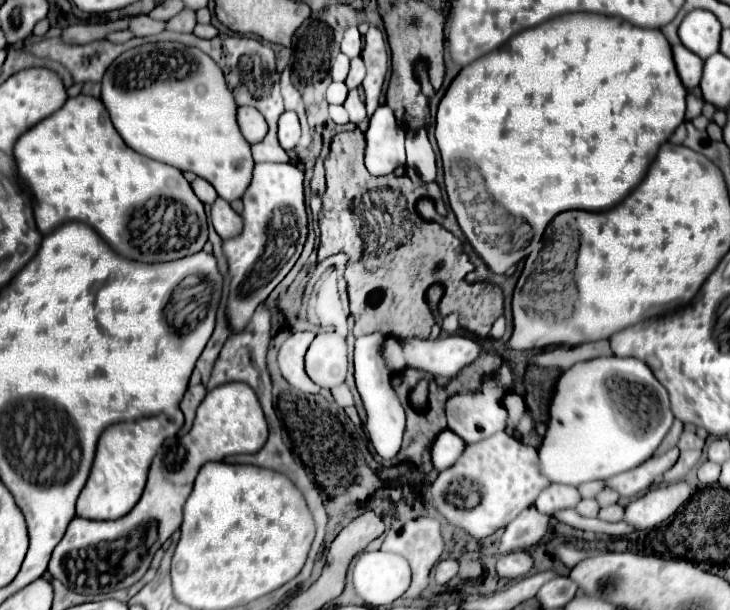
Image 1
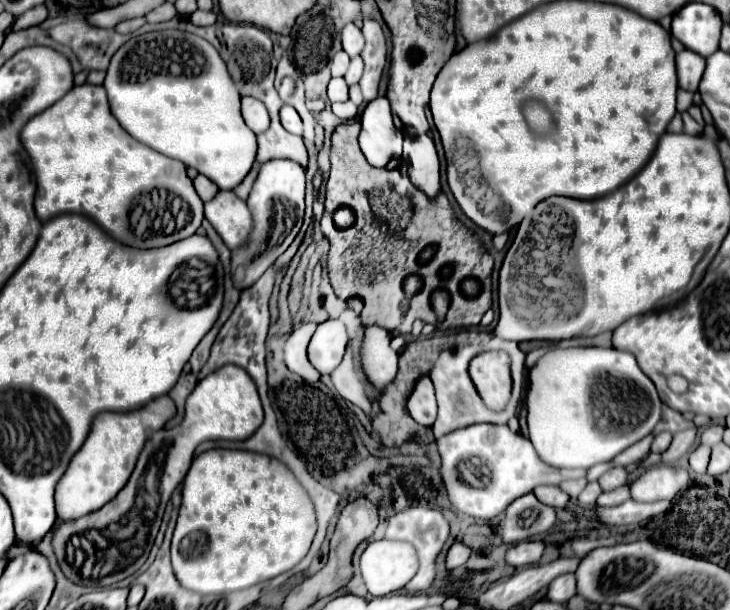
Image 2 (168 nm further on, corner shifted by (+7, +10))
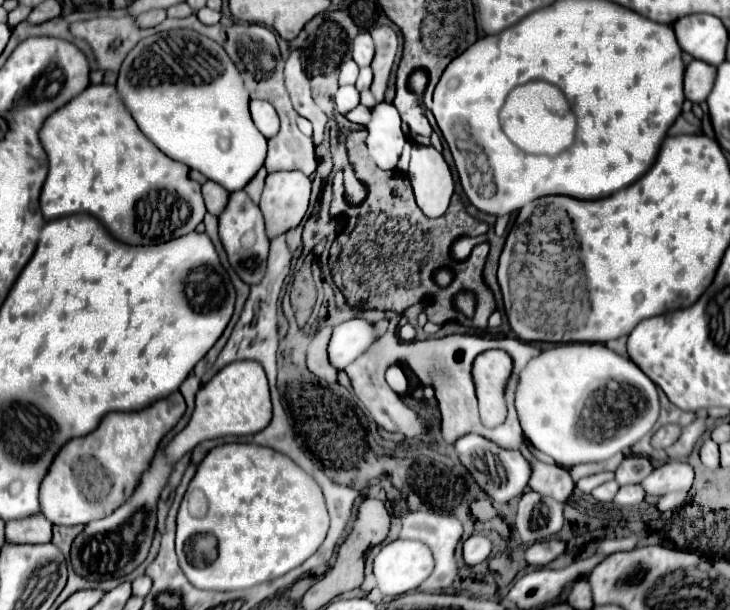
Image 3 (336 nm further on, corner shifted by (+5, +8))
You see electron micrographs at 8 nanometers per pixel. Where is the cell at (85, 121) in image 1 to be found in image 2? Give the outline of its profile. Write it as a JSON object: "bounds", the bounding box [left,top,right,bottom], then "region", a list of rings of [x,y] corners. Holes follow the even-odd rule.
{"bounds":[22,84,204,248],"region":[[[94,84],[74,86],[62,100],[58,100],[54,106],[40,112],[38,116],[34,116],[24,126],[22,144],[32,158],[38,188],[42,190],[42,192],[38,192],[36,202],[34,202],[36,216],[42,222],[50,220],[52,216],[64,214],[64,212],[76,212],[76,214],[84,212],[88,218],[96,220],[112,238],[120,240],[126,246],[160,248],[160,246],[168,246],[172,242],[192,236],[204,220],[204,204],[202,204],[200,196],[196,194],[192,180],[186,176],[186,166],[178,160],[172,160],[172,158],[148,148],[146,144],[138,142],[136,138],[132,138],[112,116],[110,104],[106,98],[106,90],[102,86],[94,86]],[[154,188],[164,188],[166,192],[176,194],[184,202],[182,216],[178,218],[178,222],[158,222],[158,226],[156,226],[156,222],[148,222],[146,232],[142,232],[140,238],[134,232],[132,232],[132,236],[126,236],[130,232],[128,216],[132,212],[130,206],[132,206],[134,198],[140,196],[140,192],[150,192]]]}

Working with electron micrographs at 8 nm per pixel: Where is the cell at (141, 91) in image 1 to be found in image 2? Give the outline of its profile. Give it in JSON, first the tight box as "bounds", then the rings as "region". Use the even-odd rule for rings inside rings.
{"bounds":[104,30,256,190],"region":[[[162,30],[148,32],[128,40],[112,58],[104,88],[108,92],[112,114],[122,128],[142,144],[176,158],[210,178],[220,190],[234,190],[250,172],[256,160],[256,134],[246,126],[240,114],[240,94],[216,48],[190,32]]]}

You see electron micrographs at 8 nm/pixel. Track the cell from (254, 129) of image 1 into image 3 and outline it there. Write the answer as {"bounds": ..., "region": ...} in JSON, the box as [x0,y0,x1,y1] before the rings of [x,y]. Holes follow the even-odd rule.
{"bounds":[250,100,280,138],"region":[[[250,100],[250,114],[252,114],[252,120],[254,120],[256,128],[266,138],[276,136],[276,132],[280,128],[280,122],[278,122],[278,114],[276,114],[276,110],[274,110],[274,106],[270,102]]]}

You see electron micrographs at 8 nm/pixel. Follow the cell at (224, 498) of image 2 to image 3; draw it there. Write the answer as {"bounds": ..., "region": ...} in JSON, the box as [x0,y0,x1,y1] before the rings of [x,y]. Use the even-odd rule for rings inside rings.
{"bounds":[176,444,328,590],"region":[[[222,444],[200,462],[178,510],[176,554],[186,578],[202,590],[244,590],[284,576],[306,562],[328,532],[328,512],[320,486],[288,456],[256,444]]]}

